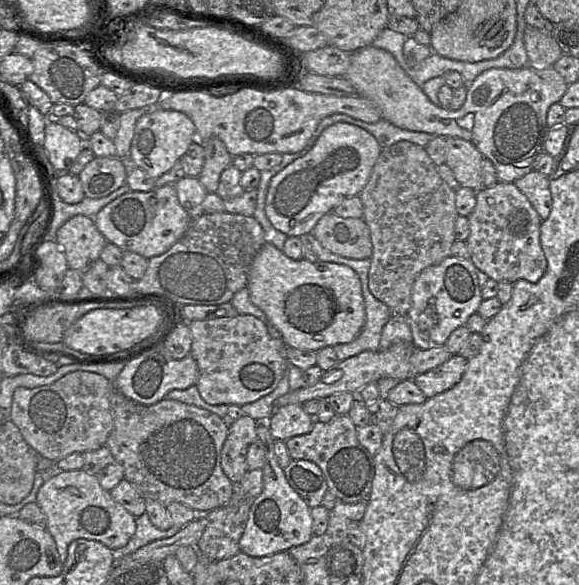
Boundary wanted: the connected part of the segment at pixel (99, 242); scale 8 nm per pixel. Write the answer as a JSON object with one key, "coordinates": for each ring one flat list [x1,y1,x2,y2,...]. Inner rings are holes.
{"coordinates":[[75,215,58,229,55,242,65,253,68,269,84,273,100,259,107,240,96,227,94,217]]}

